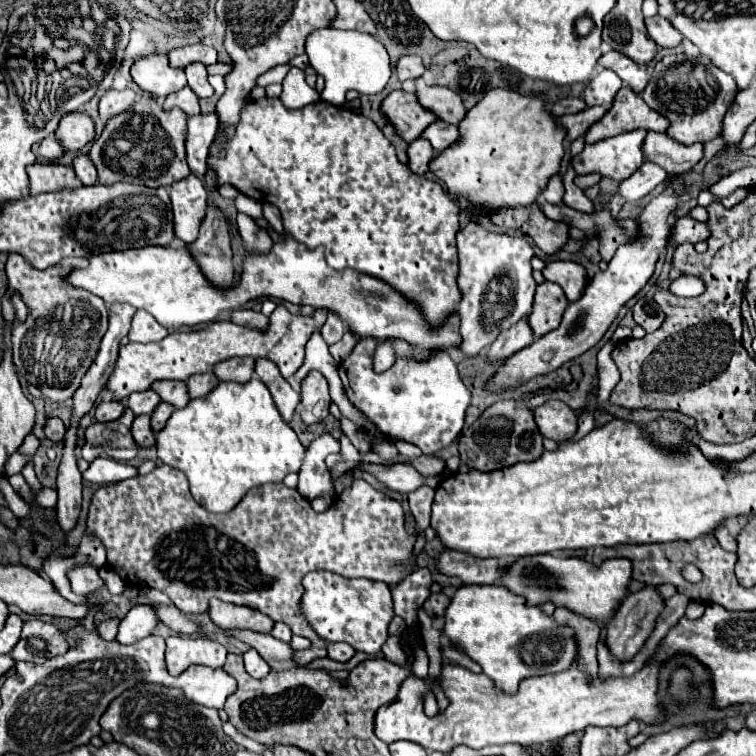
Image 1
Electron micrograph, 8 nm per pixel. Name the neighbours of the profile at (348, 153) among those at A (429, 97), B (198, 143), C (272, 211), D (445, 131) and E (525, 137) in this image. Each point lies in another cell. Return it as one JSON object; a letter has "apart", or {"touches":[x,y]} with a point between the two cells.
{"A":"apart","B":{"touches":[208,154]},"C":{"touches":[280,214]},"D":"apart","E":{"touches":[444,188]}}

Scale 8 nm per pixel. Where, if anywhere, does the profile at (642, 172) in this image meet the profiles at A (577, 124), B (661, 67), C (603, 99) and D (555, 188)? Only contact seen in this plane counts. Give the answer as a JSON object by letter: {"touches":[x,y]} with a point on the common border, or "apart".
{"A":"apart","B":"apart","C":"apart","D":"apart"}

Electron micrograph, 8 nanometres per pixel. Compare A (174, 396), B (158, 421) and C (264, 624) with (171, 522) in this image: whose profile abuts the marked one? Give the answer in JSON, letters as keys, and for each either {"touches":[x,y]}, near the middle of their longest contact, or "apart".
{"A":"apart","B":"apart","C":{"touches":[240,605]}}

